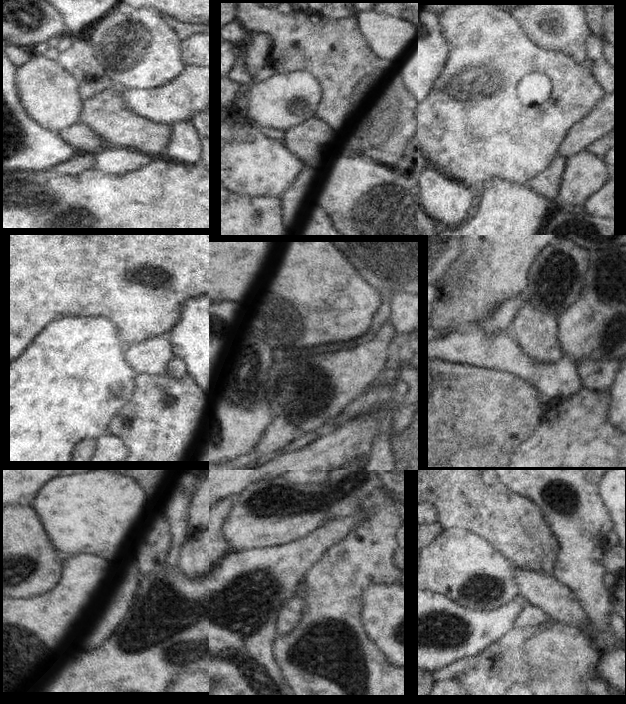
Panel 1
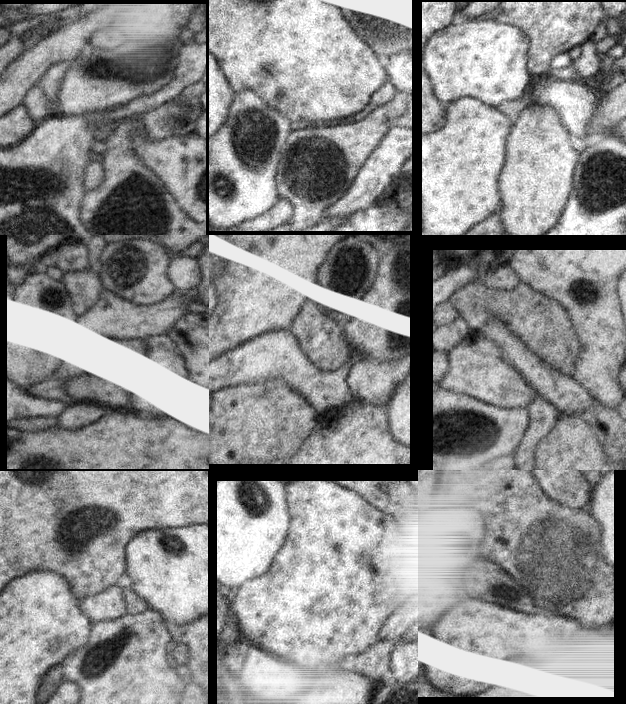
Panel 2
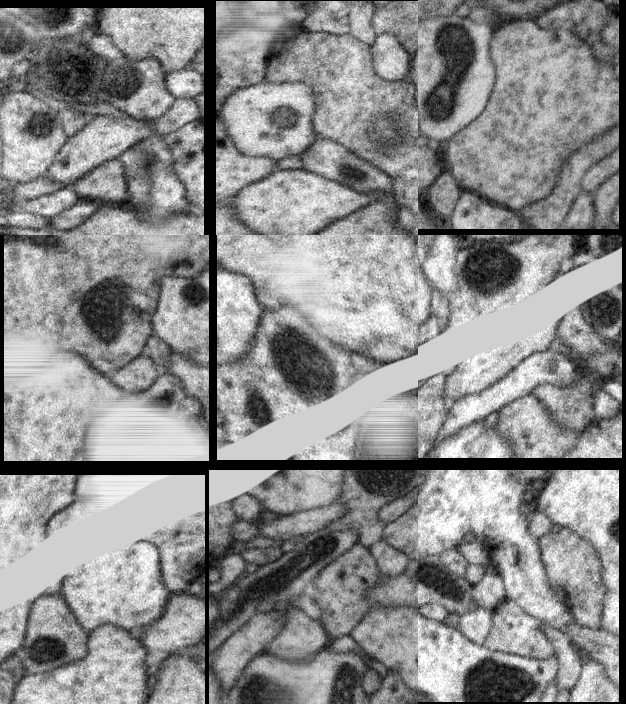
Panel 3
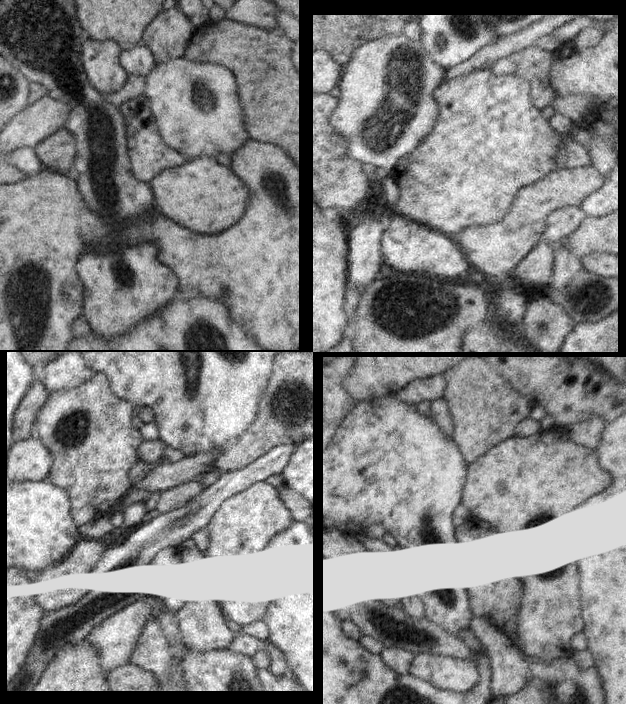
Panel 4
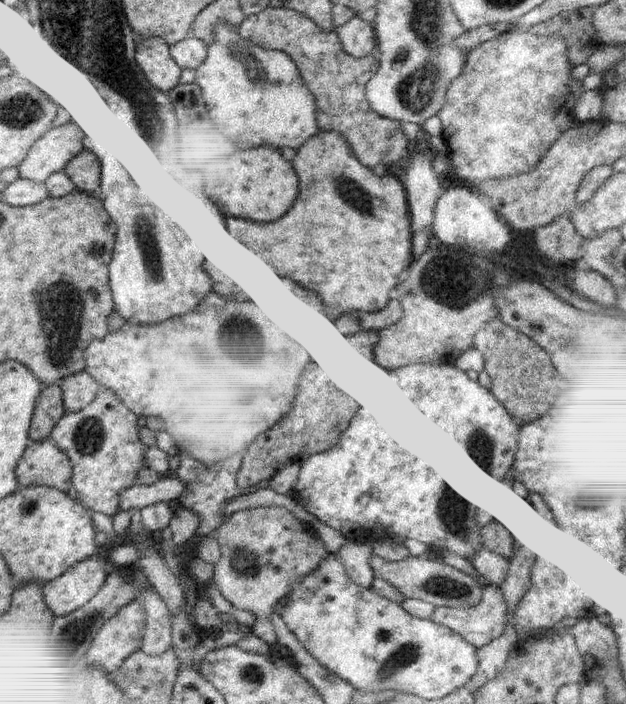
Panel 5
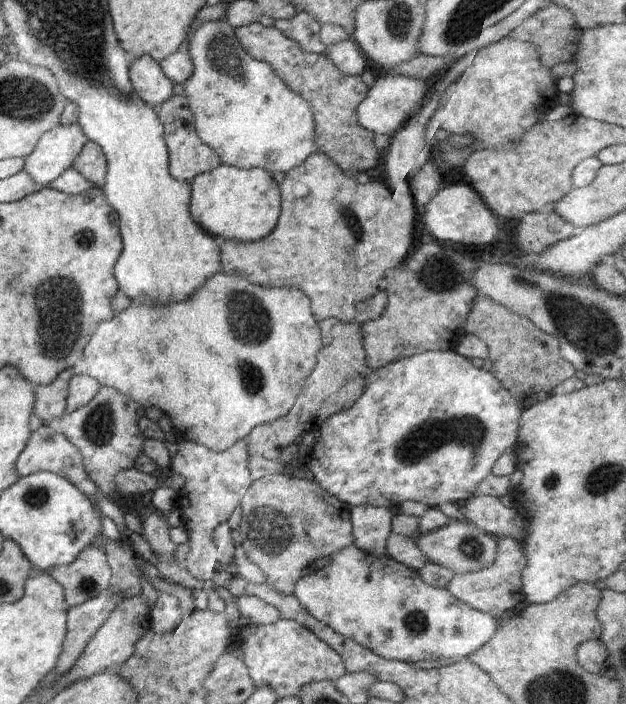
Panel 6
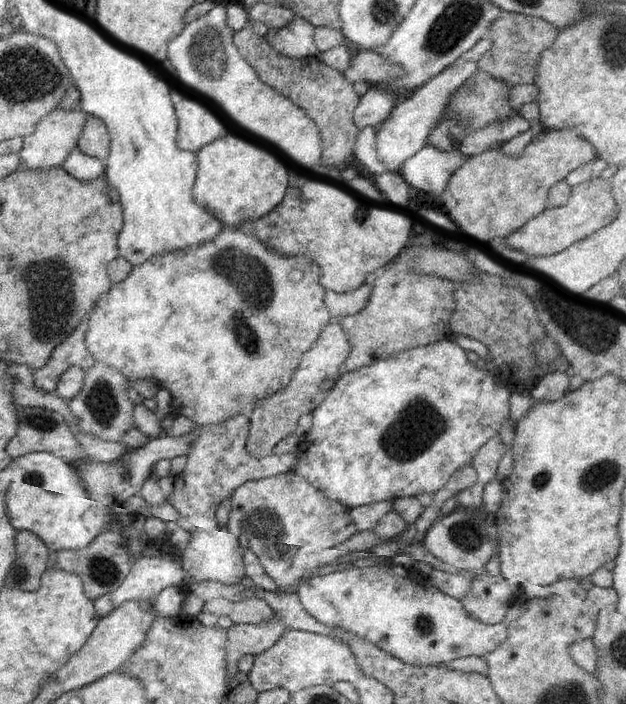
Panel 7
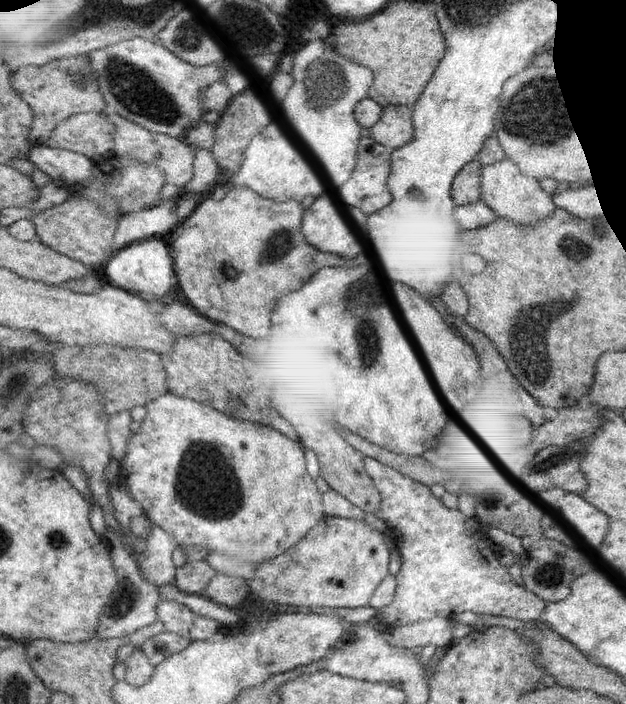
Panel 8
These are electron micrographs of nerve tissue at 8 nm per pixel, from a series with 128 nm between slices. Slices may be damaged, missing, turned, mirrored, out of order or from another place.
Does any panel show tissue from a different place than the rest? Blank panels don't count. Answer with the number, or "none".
none

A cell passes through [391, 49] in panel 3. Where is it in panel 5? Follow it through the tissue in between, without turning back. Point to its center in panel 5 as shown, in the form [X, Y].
[357, 36]

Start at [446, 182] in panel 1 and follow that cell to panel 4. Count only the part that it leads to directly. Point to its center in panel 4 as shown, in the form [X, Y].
[411, 248]

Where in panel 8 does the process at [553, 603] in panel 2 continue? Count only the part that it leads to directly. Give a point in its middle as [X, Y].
[246, 117]

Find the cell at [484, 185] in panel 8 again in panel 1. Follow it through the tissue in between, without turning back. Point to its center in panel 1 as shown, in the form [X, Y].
[178, 102]

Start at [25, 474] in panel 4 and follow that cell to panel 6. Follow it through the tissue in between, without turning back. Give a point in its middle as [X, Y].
[46, 451]

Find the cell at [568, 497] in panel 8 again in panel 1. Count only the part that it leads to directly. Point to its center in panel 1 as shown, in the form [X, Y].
[101, 514]

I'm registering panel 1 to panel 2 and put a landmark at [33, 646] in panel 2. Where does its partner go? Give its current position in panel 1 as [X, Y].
[63, 400]

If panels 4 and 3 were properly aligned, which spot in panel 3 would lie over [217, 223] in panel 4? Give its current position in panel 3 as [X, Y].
[295, 228]

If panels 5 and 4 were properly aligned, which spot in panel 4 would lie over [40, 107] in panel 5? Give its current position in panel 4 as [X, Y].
[18, 86]

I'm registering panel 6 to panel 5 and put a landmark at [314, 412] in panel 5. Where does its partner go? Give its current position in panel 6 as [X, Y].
[333, 379]

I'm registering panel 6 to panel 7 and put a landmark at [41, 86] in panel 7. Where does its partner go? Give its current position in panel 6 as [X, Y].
[39, 110]

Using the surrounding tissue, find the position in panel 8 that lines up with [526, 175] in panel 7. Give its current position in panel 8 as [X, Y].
[50, 208]

